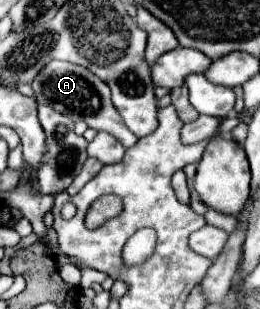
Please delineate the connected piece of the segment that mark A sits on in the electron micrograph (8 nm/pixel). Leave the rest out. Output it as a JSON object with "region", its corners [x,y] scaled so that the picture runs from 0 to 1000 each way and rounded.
{"region":[[[196,197],[127,256],[119,282],[135,294],[135,327],[142,333],[181,333],[188,346],[204,346],[212,359],[258,372],[281,392],[327,392],[365,424],[412,424],[419,437],[458,450],[458,463],[473,463],[488,482],[512,476],[535,456],[488,417],[473,385],[450,372],[450,359],[427,333],[419,282],[373,243],[335,230],[327,217],[304,217],[304,210],[281,210],[281,204],[258,204],[258,197]]]}

